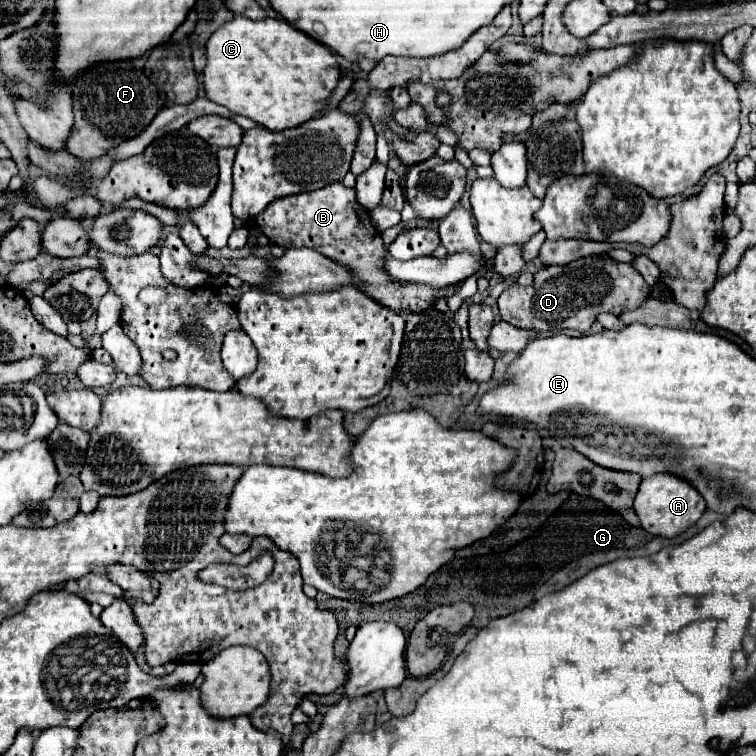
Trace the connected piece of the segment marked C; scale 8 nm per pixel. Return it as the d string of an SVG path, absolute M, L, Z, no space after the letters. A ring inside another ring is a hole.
M235 15L231 21L219 27L207 41L207 65L203 71L207 97L227 107L231 113L247 117L269 131L285 131L313 117L319 117L339 79L341 69L335 55L325 45L291 27L283 19L267 17L261 21L251 21L245 15Z

